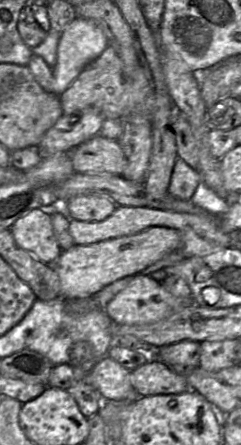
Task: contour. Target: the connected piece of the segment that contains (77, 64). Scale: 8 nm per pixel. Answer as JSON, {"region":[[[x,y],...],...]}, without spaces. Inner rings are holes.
{"region":[[[77,16],[60,34],[57,62],[52,68],[52,94],[60,96],[82,70],[108,47],[109,40],[93,21]]]}

